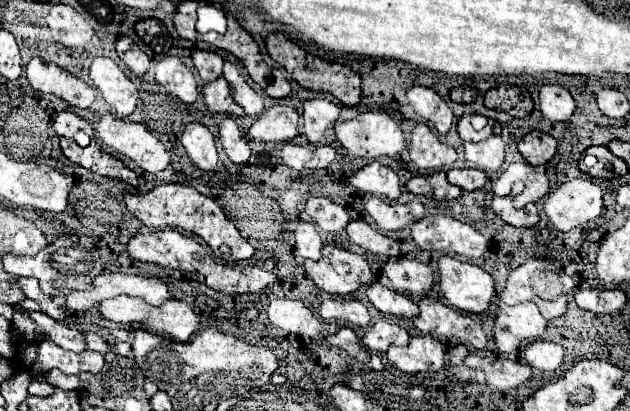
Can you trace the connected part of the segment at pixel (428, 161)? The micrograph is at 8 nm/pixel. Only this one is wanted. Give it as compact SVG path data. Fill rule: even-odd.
M416 124L410 140L410 160L422 170L440 170L456 162L456 150L442 144L426 124Z

